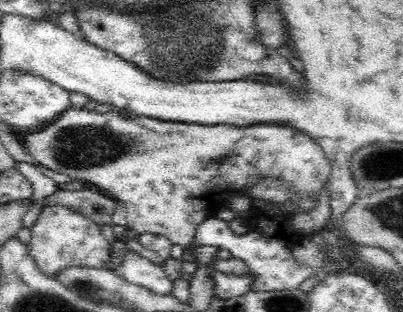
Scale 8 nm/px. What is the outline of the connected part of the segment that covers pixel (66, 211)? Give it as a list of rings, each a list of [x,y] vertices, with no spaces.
[[[50,204],[43,206],[31,229],[31,239],[27,245],[29,255],[36,260],[40,271],[56,277],[68,266],[108,268],[112,252],[111,242],[104,238],[100,224],[74,212],[68,206]]]

